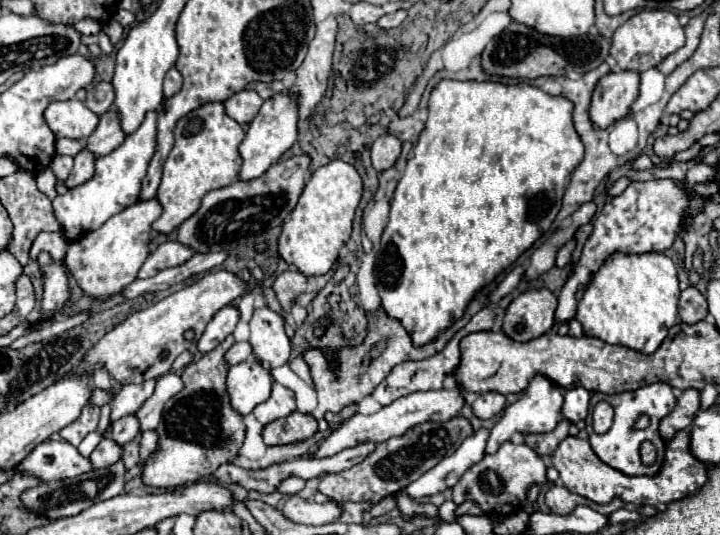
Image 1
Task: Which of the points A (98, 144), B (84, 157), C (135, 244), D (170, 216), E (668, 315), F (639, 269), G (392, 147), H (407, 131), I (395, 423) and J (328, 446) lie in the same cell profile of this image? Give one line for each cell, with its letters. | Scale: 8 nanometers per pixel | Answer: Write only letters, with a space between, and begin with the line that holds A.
A
B
C
D
E F
G
H
I J

